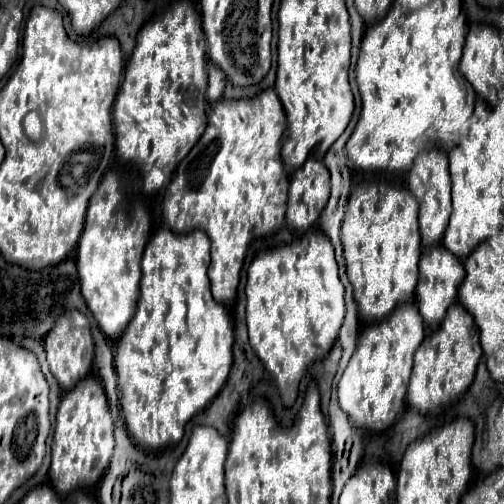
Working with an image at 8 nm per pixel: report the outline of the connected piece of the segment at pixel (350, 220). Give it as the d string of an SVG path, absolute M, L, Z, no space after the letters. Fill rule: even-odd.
M385 181L363 183L347 201L347 213L341 225L343 257L347 277L353 285L353 297L365 323L381 323L399 305L411 301L419 279L419 223L417 201L401 185Z

